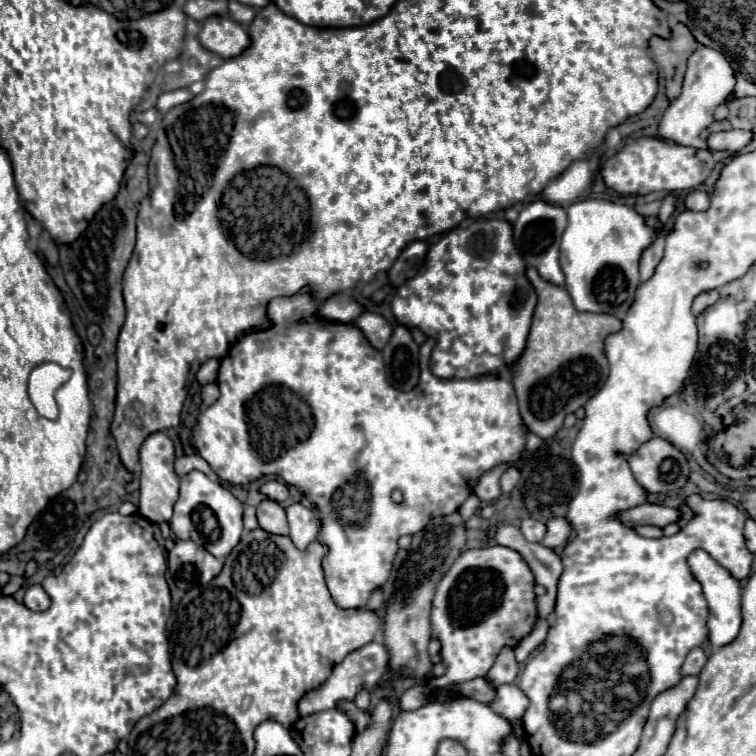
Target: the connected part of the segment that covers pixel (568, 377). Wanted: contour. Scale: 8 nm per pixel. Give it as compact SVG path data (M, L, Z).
M533 267L525 275L537 291L537 307L525 351L511 365L511 381L527 429L549 439L561 429L565 415L575 413L603 387L609 375L603 341L609 333L621 329L621 321L615 315L579 313L563 287L543 281Z

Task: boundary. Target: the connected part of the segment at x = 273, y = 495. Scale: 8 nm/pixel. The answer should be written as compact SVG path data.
M273 479L273 481L267 481L267 483L261 487L261 493L267 495L269 499L281 503L281 501L285 501L285 499L289 497L289 487L287 487L283 481L275 481L275 479Z

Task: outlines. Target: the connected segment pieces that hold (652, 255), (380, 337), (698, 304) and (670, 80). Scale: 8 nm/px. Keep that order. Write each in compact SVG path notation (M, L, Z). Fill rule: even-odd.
M657 229L657 239L641 253L641 261L639 261L639 269L641 269L641 281L647 281L657 263L663 257L663 245L665 245L665 229Z
M371 311L361 313L355 319L355 325L365 333L365 337L369 339L369 343L375 349L383 349L385 343L391 339L391 333L393 333L391 323L383 315L377 315L377 313L371 313Z
M713 289L713 291L705 291L705 293L697 295L697 299L693 301L693 313L695 313L695 315L699 315L705 307L713 305L717 299L719 299L719 293L717 293L715 289Z
M683 23L671 25L671 37L653 37L649 39L647 51L653 61L661 61L661 69L667 81L667 97L675 99L683 87L683 75L689 55L699 47L691 31Z

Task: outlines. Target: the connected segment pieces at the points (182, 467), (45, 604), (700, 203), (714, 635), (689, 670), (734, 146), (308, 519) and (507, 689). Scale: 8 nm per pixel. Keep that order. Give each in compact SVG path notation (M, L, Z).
M181 455L181 457L175 459L175 473L177 473L179 477L187 475L187 473L193 471L193 469L199 469L199 471L203 471L203 473L207 473L207 475L211 473L209 465L207 465L199 455Z
M31 585L25 593L25 601L23 601L31 611L47 611L51 605L49 595L45 593L45 589L41 585Z
M689 191L685 195L685 209L705 211L707 207L709 207L709 193L707 191Z
M703 549L693 551L689 555L687 563L689 563L693 577L701 583L703 595L709 603L709 619L707 619L709 641L711 641L713 647L723 647L737 637L739 627L741 627L741 583Z
M701 647L693 649L693 651L687 655L687 659L685 659L683 667L681 667L681 675L699 675L699 671L701 671L703 665L705 665L705 661L707 661L707 657L705 657L703 649L701 649Z
M743 129L719 131L719 133L713 133L707 137L709 151L729 151L729 153L741 151L749 141L751 141L751 133L743 131Z
M293 503L287 507L287 519L289 519L289 537L299 549L307 549L311 541L317 539L317 533L321 529L321 521L315 517L315 513L301 503Z
M515 683L495 687L495 699L493 699L493 703L489 703L489 707L493 711L497 711L497 715L501 715L509 721L511 733L519 741L523 739L523 713L527 709L527 705L529 705L529 699Z

